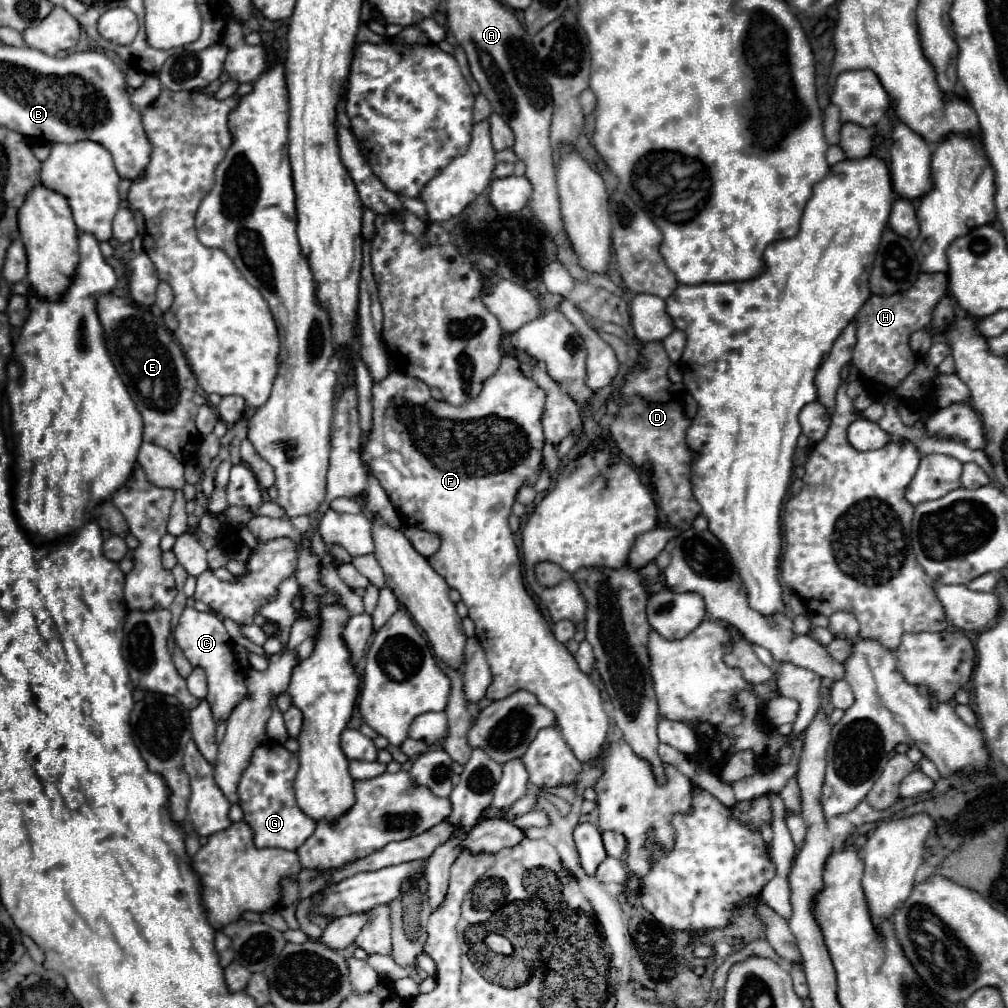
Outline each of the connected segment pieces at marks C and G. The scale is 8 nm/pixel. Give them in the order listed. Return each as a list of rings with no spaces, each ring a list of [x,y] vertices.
[[[186,607],[178,627],[174,629],[174,639],[176,645],[182,649],[182,653],[186,655],[186,659],[190,661],[192,667],[202,667],[208,679],[208,695],[206,701],[212,707],[214,719],[228,719],[230,711],[234,709],[234,705],[246,695],[246,683],[244,683],[244,673],[232,653],[232,639],[224,627],[224,623],[210,615],[210,613],[202,613],[196,611],[192,607]]]
[[[274,741],[258,745],[250,759],[250,767],[242,771],[242,779],[238,783],[240,807],[244,811],[244,821],[254,831],[254,845],[260,849],[278,847],[296,851],[314,833],[316,821],[306,817],[296,805],[294,797],[296,771],[298,771],[298,757],[286,751],[284,745]]]

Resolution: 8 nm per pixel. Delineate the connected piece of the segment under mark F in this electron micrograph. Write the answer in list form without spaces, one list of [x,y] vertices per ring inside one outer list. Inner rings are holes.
[[[504,355],[500,361],[498,375],[492,375],[482,385],[478,399],[474,403],[464,403],[462,407],[450,407],[446,401],[436,401],[430,395],[430,387],[420,379],[414,379],[400,371],[390,371],[382,381],[372,385],[372,409],[374,427],[360,447],[362,463],[370,467],[370,473],[380,481],[382,489],[388,493],[400,519],[412,523],[412,527],[430,531],[440,537],[440,549],[428,557],[432,569],[444,577],[450,589],[456,589],[468,607],[470,619],[476,623],[476,637],[480,639],[488,663],[492,667],[492,685],[488,687],[488,699],[504,699],[506,695],[526,689],[538,697],[538,701],[554,711],[556,723],[574,751],[574,755],[590,767],[596,767],[604,753],[606,735],[610,729],[610,717],[602,707],[602,697],[598,687],[590,681],[586,673],[578,669],[574,657],[566,647],[556,641],[550,625],[538,611],[534,599],[526,593],[522,585],[518,547],[514,535],[508,527],[510,507],[514,495],[524,481],[536,483],[536,473],[542,461],[542,407],[546,401],[546,391],[540,389],[532,379],[526,379],[520,371],[520,363],[512,355]],[[384,423],[392,423],[392,431],[400,435],[398,459],[386,457],[390,453],[384,441]]]

